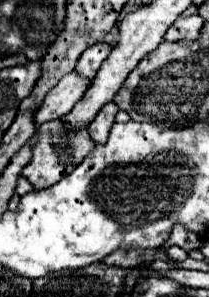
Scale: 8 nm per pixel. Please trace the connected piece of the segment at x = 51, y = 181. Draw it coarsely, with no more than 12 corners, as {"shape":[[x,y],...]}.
{"shape":[[59,119],[37,129],[21,175],[33,191],[69,175],[95,143]]}

